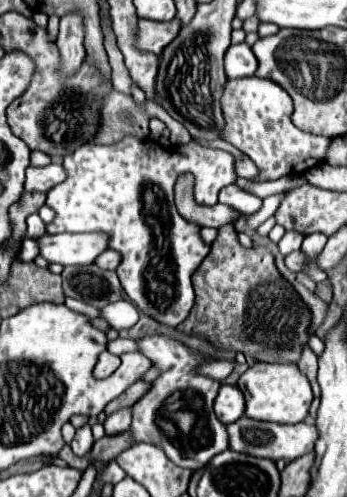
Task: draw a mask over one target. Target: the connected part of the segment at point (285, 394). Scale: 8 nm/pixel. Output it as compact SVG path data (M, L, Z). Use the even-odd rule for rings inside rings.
M256 362L238 380L246 392L246 416L254 420L270 420L278 424L302 422L308 416L312 404L312 390L306 376L296 364L268 364Z

